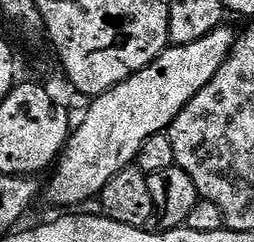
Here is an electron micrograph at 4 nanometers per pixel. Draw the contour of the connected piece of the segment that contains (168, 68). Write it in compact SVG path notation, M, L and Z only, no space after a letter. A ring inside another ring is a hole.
M221 24L214 32L202 36L202 40L194 40L194 44L169 45L149 66L122 80L122 84L110 88L105 94L95 95L89 101L92 103L89 104L82 122L69 135L68 143L53 169L55 172L48 186L46 184L44 197L46 196L50 203L66 210L79 207L76 205L99 196L102 188L106 188L106 180L110 180L110 176L118 176L122 168L135 163L138 148L142 148L142 143L150 136L165 133L178 116L178 112L182 112L182 108L186 108L186 104L190 104L190 100L198 96L198 92L202 92L202 88L210 84L210 80L214 80L218 68L222 68L226 56L232 51L233 41L234 34L227 30L227 25Z

